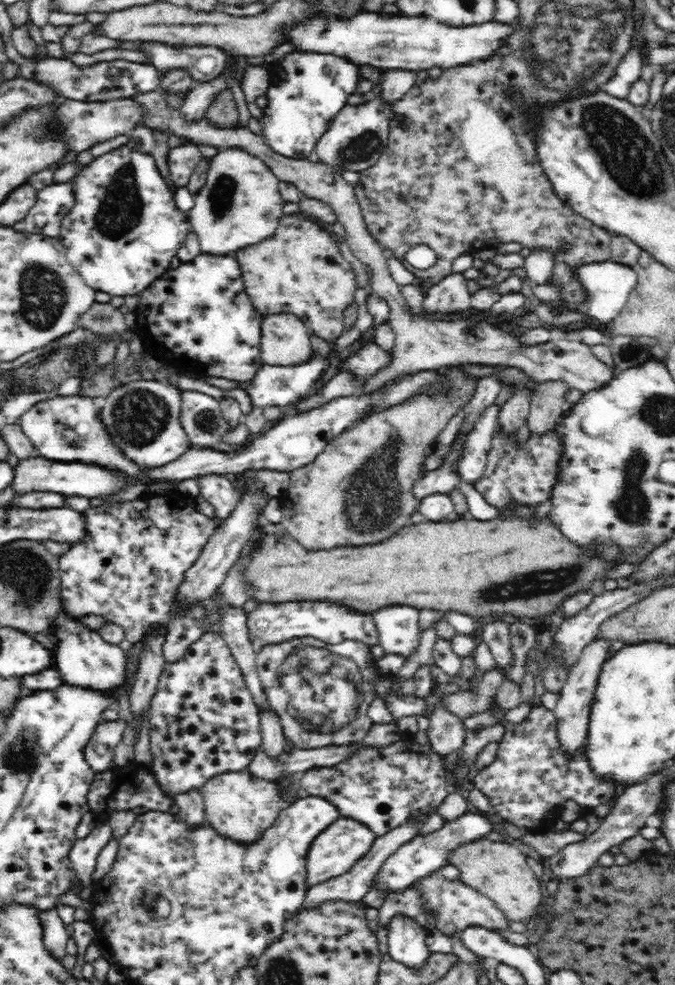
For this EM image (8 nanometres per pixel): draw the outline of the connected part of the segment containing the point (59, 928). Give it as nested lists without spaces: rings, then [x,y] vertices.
[[[56,907],[40,912],[43,927],[43,943],[54,960],[64,960],[67,954],[67,944],[70,940],[66,934],[66,924],[58,917]]]

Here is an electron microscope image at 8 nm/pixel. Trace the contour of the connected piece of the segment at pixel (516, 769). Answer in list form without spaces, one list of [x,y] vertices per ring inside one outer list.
[[[494,697],[494,704],[492,704],[492,708],[490,708],[491,715],[496,719],[498,724],[504,727],[503,737],[499,740],[498,743],[498,751],[496,752],[496,758],[486,766],[486,768],[482,768],[482,770],[477,770],[477,774],[474,778],[475,787],[478,788],[481,792],[488,796],[488,800],[490,800],[490,804],[493,806],[494,812],[496,812],[499,818],[503,818],[508,820],[512,824],[518,826],[523,830],[534,830],[539,829],[542,825],[541,822],[544,818],[556,818],[558,816],[559,806],[562,802],[566,802],[566,800],[572,800],[581,806],[584,812],[592,812],[593,809],[597,808],[599,805],[608,805],[609,803],[614,803],[614,799],[616,796],[616,787],[613,784],[603,782],[602,780],[596,778],[590,767],[588,766],[587,760],[585,756],[574,756],[574,758],[566,758],[563,755],[563,752],[559,749],[559,744],[556,738],[556,719],[553,711],[546,709],[543,706],[532,706],[528,717],[522,723],[510,723],[504,716],[505,710],[500,710],[498,706],[496,706],[496,698]]]

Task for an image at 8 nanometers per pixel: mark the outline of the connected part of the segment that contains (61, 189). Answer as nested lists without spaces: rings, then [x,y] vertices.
[[[53,183],[42,188],[35,205],[24,218],[25,231],[56,237],[62,217],[66,216],[74,203],[74,186],[71,183]]]

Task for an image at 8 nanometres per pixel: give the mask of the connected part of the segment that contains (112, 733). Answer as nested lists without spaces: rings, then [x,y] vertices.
[[[124,719],[102,721],[94,730],[90,742],[84,747],[86,762],[96,773],[113,766],[114,750],[124,738],[124,730],[129,722]]]

